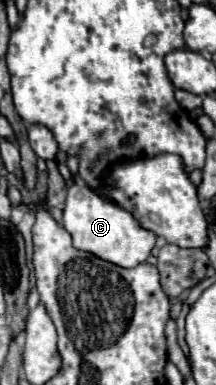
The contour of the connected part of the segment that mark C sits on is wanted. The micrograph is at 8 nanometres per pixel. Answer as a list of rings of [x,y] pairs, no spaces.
[[[76,182],[68,188],[66,206],[64,206],[64,228],[72,236],[72,244],[78,250],[90,252],[106,262],[112,262],[120,268],[134,268],[148,260],[152,248],[156,246],[156,234],[150,230],[142,230],[138,222],[134,222],[132,214],[114,206],[114,202],[98,196],[84,182]]]

